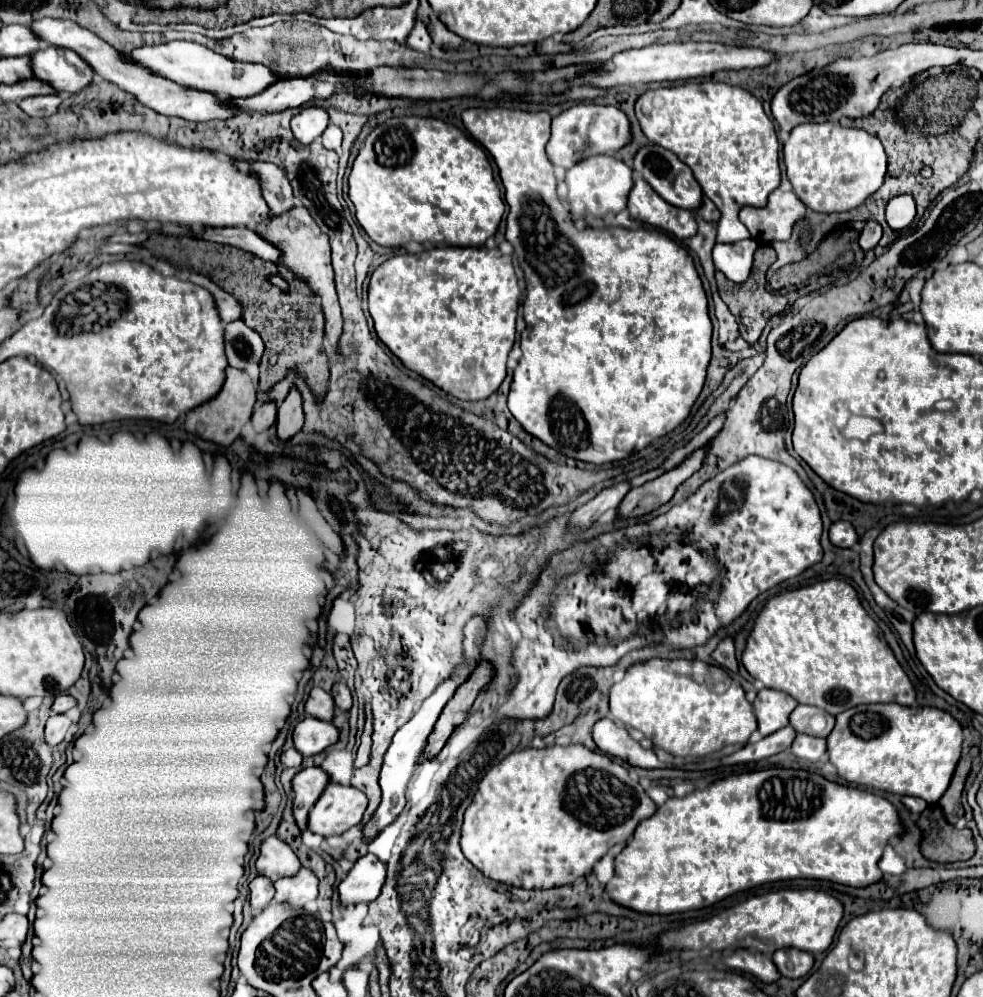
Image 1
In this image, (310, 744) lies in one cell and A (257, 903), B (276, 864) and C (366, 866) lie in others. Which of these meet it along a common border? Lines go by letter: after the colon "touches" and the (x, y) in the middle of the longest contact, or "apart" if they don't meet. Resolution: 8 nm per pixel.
A: apart
B: apart
C: apart

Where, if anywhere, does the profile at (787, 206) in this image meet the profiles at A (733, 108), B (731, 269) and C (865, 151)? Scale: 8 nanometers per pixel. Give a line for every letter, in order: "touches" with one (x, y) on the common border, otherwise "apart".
A: touches (752, 206)
B: touches (754, 239)
C: touches (800, 200)

